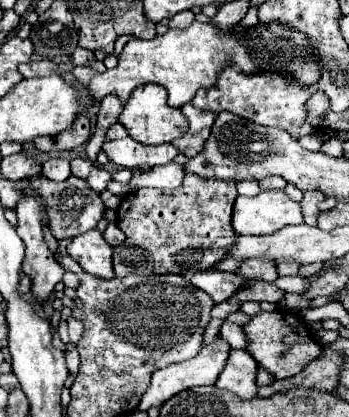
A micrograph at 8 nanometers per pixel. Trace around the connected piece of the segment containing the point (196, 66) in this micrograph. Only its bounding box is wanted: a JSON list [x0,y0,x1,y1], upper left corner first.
[73,20,321,108]

